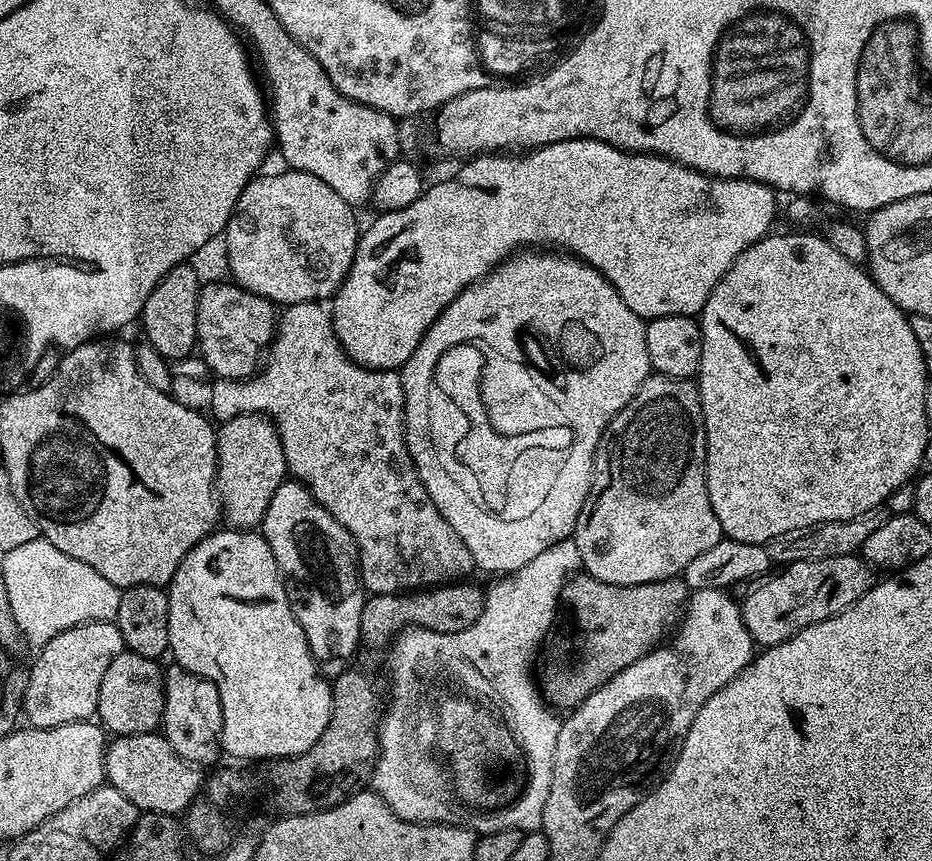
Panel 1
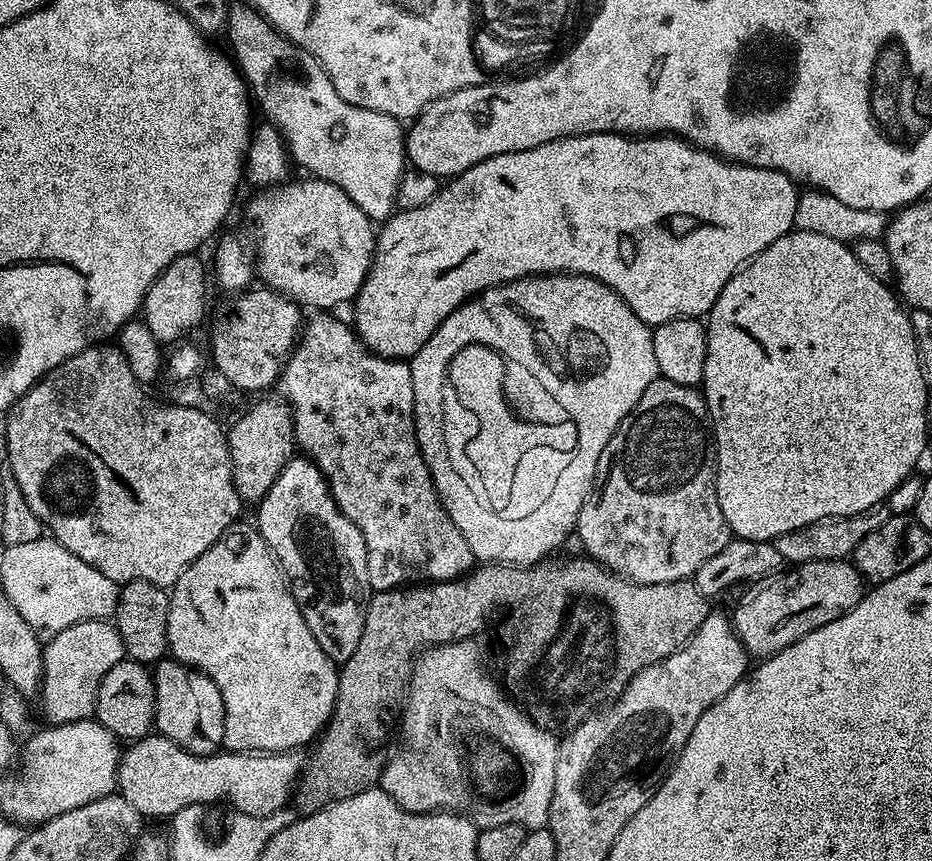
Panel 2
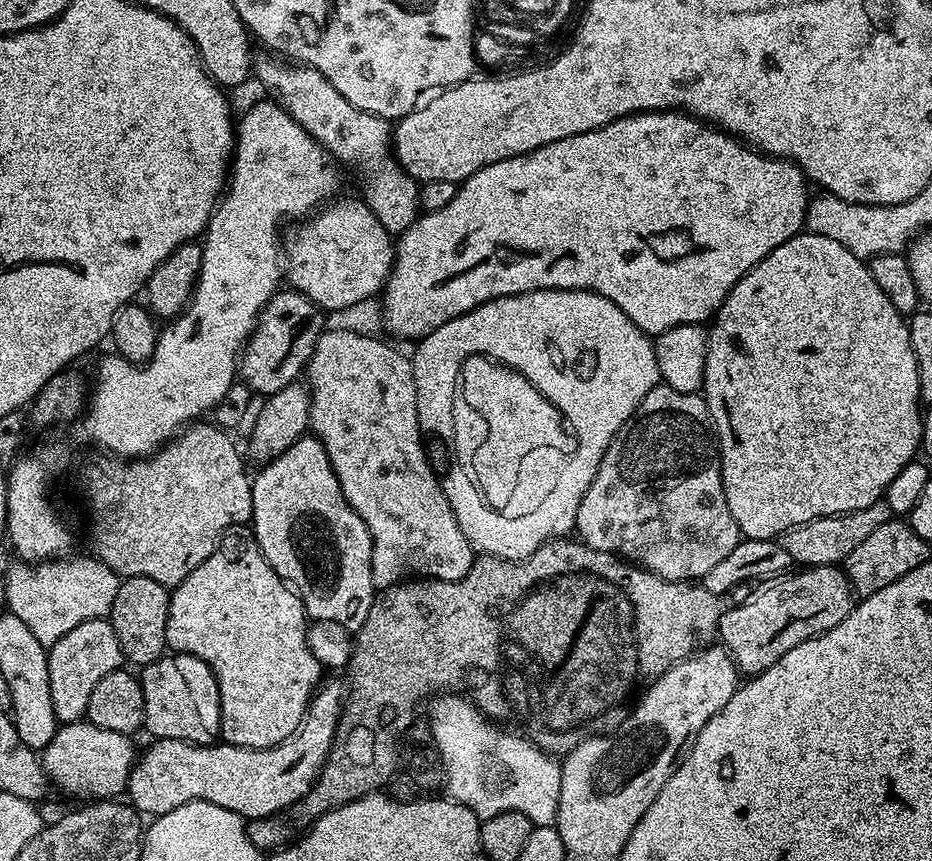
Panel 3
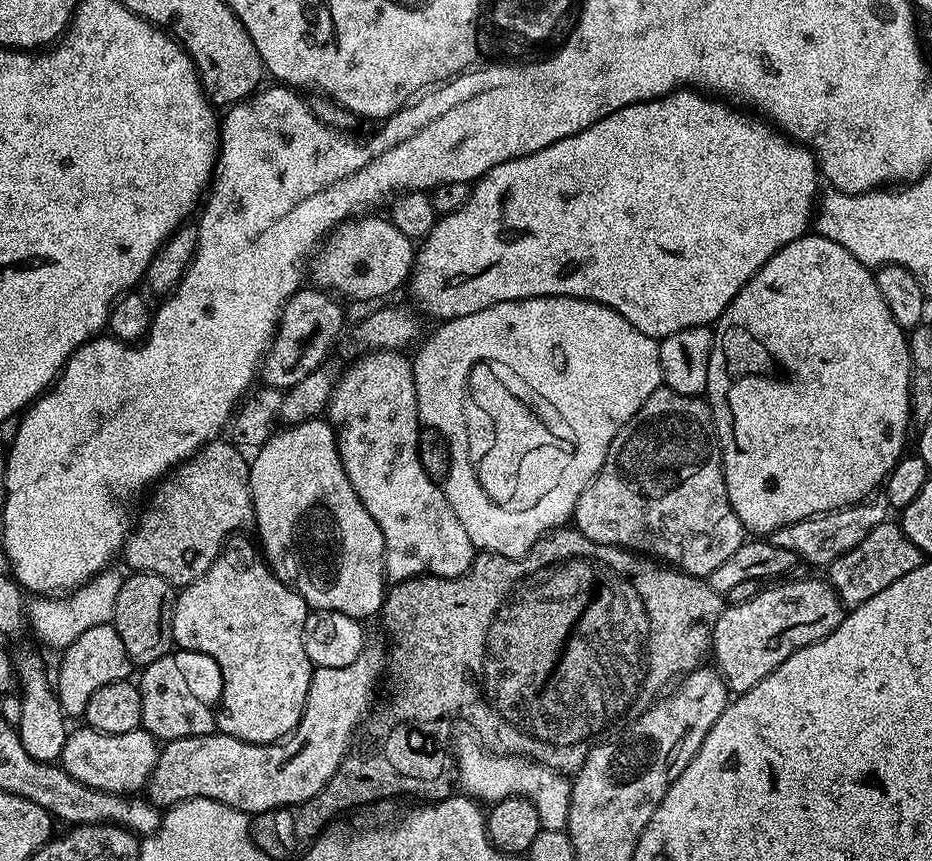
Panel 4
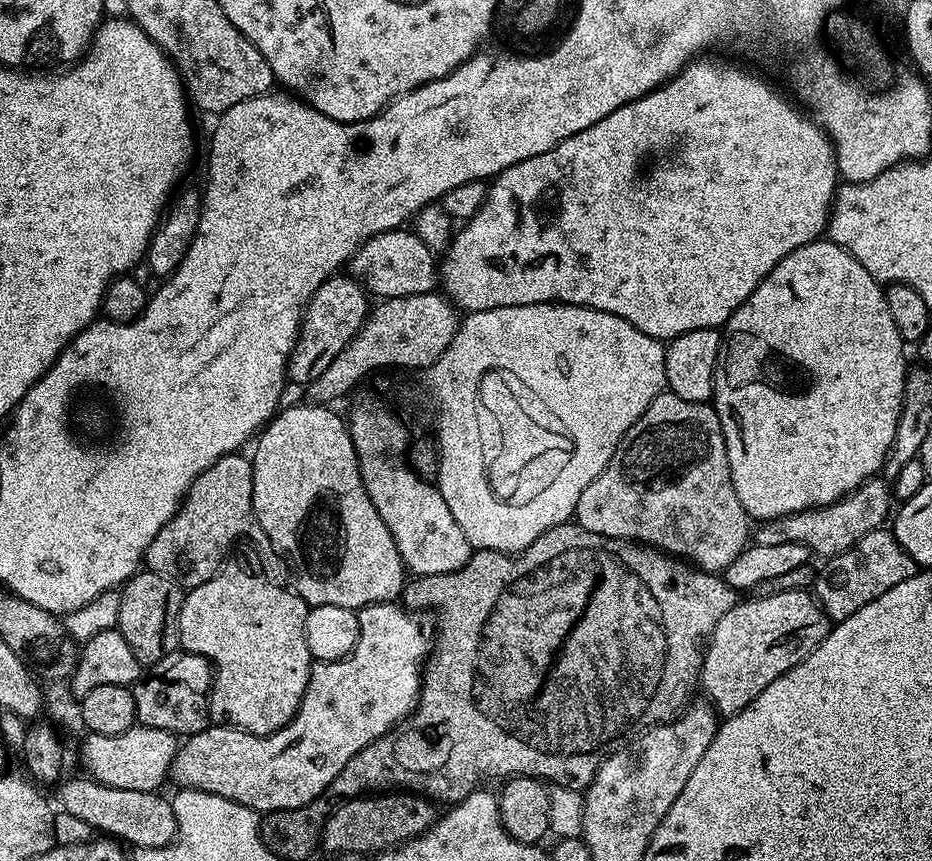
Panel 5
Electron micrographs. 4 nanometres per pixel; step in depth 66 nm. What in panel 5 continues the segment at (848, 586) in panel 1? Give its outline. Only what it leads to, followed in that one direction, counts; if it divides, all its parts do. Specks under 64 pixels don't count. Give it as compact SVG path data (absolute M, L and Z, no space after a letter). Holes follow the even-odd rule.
M788 588L785 592L772 592L769 596L760 596L757 600L741 599L714 626L712 635L708 637L704 649L704 665L700 667L699 687L704 687L707 703L721 717L727 718L741 712L747 704L752 704L774 678L786 674L798 662L802 662L816 649L830 631L830 621L823 608L820 607L811 591L799 592L796 588Z

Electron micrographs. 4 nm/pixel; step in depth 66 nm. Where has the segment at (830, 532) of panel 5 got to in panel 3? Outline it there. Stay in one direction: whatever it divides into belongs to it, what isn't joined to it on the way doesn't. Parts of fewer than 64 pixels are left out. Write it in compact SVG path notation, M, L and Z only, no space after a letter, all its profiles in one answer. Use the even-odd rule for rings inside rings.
M882 498L862 510L843 512L840 516L823 516L817 520L794 526L782 533L778 537L778 542L782 546L782 550L786 550L786 554L790 554L793 565L809 568L827 564L840 566L873 530L878 530L878 526L882 526L882 522L890 519L893 519L892 511Z

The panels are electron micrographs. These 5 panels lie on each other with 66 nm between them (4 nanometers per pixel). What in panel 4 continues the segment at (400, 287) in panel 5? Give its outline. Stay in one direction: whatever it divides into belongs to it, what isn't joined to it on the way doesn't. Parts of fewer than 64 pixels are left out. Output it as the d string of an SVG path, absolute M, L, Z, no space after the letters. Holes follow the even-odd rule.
M365 214L357 216L353 219L346 220L328 233L326 239L319 245L318 251L310 260L310 280L315 287L325 289L333 294L339 294L341 297L349 296L352 300L376 300L379 296L388 296L391 292L396 292L400 287L409 283L412 275L412 266L416 263L416 248L414 242L406 234L402 234L402 230L398 230L398 226L394 226L391 219L380 217L380 214Z

